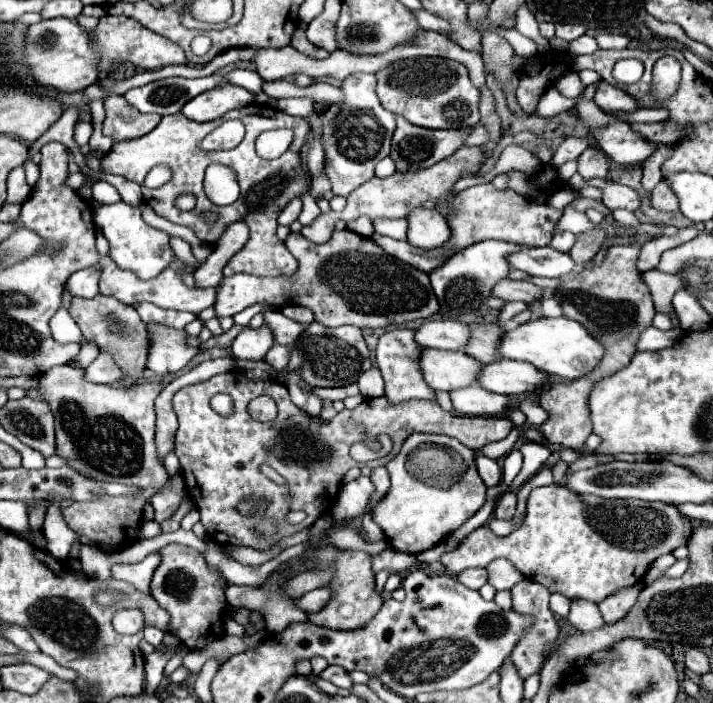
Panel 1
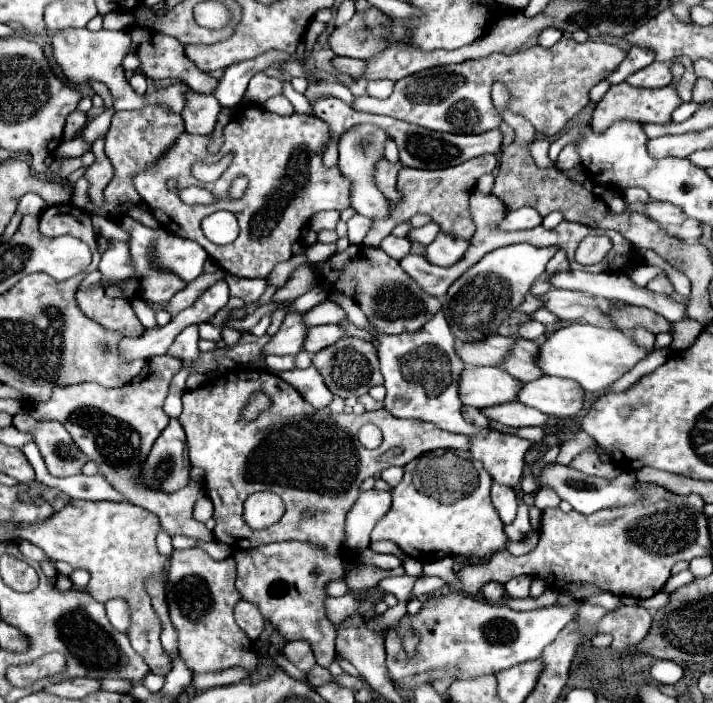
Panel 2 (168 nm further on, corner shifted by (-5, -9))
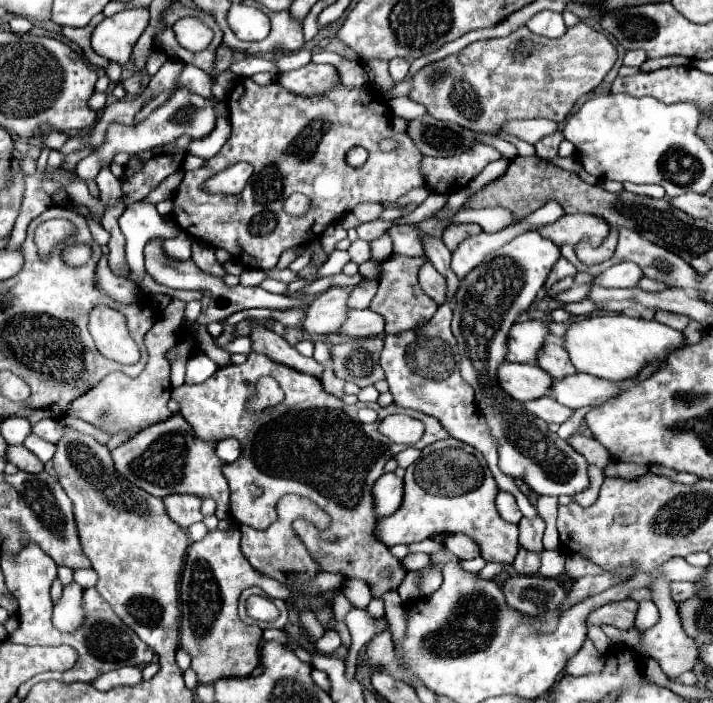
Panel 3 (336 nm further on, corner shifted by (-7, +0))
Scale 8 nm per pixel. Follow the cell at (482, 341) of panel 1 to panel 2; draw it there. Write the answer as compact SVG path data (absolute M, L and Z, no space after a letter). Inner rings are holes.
M515 338L513 348L509 350L509 356L503 362L503 370L509 372L513 378L529 382L535 380L539 376L543 376L543 372L539 368L535 368L535 354L537 354L537 344L525 338Z

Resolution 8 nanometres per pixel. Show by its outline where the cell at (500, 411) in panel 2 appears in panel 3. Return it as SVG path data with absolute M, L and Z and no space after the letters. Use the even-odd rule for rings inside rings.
M541 397L541 399L535 399L535 401L527 401L523 403L523 407L535 415L535 417L541 417L543 421L547 423L565 423L575 411L569 409L569 407L563 407L561 403L557 403L555 399L551 397Z

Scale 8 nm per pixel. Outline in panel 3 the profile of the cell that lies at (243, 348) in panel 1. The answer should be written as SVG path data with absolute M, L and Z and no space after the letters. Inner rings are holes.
M331 287L329 291L317 295L313 303L307 307L303 329L307 333L317 335L335 333L343 325L343 319L347 319L349 295L351 295L349 287Z

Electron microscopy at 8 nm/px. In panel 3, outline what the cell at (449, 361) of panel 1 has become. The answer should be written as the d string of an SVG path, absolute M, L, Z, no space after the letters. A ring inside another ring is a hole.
M503 363L499 367L501 387L517 401L531 401L543 395L549 395L551 383L555 379L543 371L539 365L521 365L521 363Z

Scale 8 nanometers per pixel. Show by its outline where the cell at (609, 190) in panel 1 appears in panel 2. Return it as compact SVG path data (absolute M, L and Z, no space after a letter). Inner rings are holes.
M647 202L645 214L659 224L681 224L685 220L683 210L675 208L669 202Z

